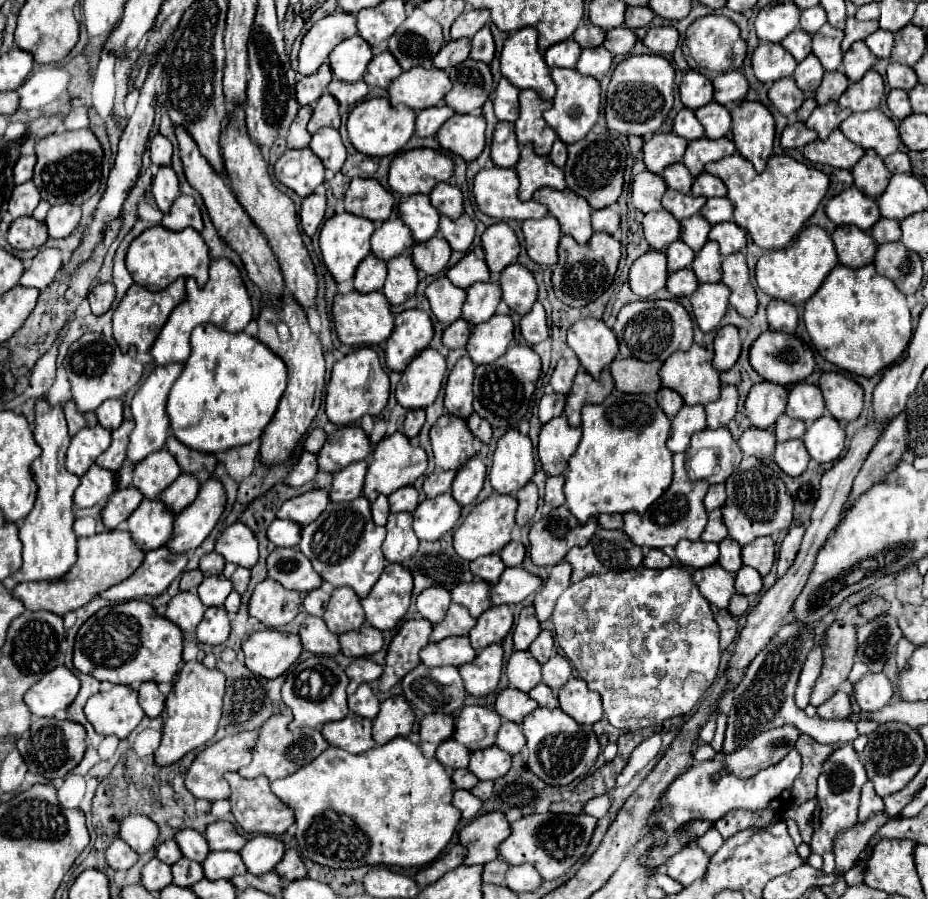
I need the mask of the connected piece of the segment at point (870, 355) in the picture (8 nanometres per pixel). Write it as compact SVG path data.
M838 264L822 282L822 288L806 302L804 326L816 350L838 368L858 374L874 376L896 362L912 338L912 318L906 296L880 276L874 264L858 270Z

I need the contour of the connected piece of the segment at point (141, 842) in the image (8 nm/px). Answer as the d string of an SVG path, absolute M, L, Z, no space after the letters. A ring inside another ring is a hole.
M126 816L120 822L120 832L118 836L138 854L144 854L148 850L152 850L158 842L158 826L146 818L146 816Z

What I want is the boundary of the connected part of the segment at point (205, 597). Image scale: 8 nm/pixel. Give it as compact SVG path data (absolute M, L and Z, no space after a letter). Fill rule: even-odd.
M224 576L204 578L198 586L198 596L204 606L222 606L226 596L232 592L232 582Z

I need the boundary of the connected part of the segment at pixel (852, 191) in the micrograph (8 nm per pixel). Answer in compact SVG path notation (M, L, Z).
M846 188L832 196L826 204L826 216L836 224L852 224L870 230L880 220L880 210L876 200L864 196L858 188Z

